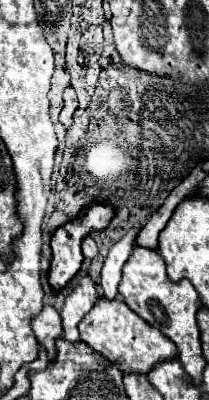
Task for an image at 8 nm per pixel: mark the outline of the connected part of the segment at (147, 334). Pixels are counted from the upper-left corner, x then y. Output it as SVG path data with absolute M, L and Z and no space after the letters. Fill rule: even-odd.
M101 298L93 306L89 314L79 322L81 340L91 346L95 352L99 352L105 360L119 366L123 374L147 374L149 368L153 368L157 362L173 360L177 358L177 348L165 334L159 334L153 326L145 324L125 302L121 300L107 300Z

